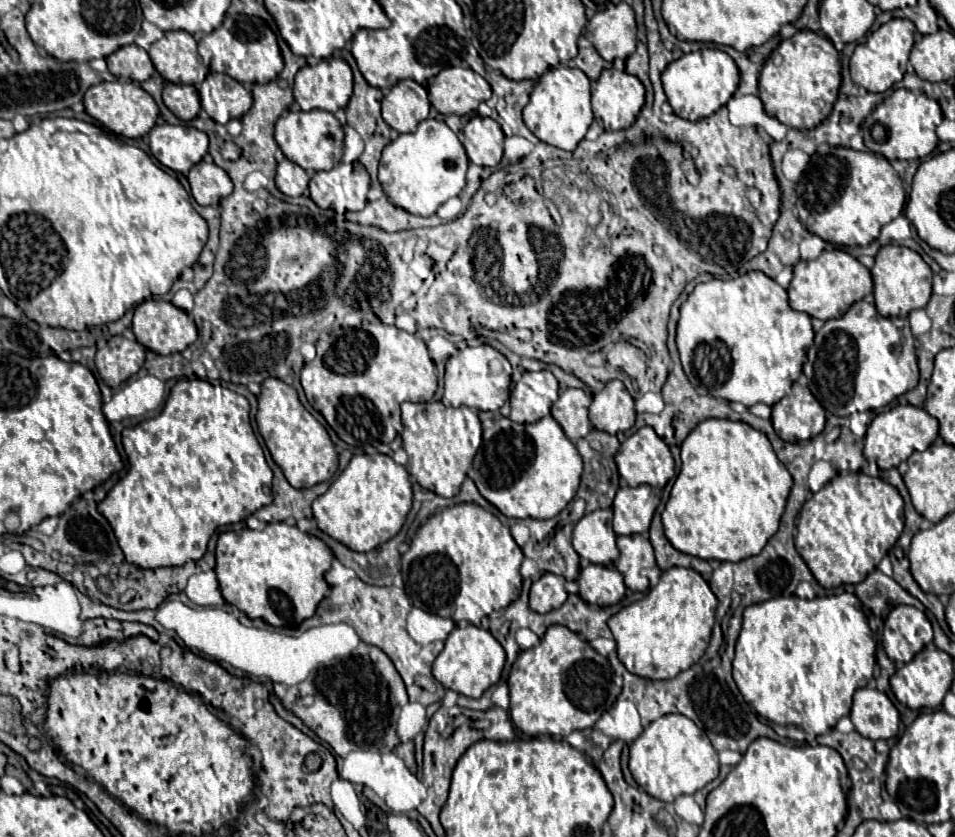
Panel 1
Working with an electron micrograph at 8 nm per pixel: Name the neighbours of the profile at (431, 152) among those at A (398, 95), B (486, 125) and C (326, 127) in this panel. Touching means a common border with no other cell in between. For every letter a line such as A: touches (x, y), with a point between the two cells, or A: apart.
A: touches (415, 128)
B: touches (464, 148)
C: apart

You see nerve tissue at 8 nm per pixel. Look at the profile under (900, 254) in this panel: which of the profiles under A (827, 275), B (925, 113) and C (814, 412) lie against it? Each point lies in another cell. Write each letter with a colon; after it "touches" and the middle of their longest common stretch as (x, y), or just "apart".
A: touches (872, 281)
B: apart
C: apart

